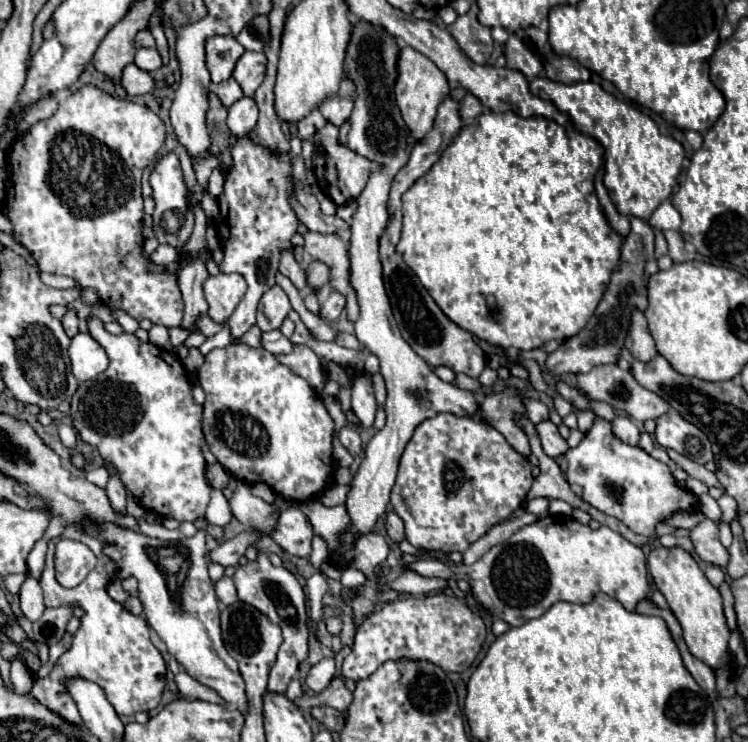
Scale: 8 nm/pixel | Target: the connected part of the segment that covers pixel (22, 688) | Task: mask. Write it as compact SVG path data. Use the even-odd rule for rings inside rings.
M20 660L12 662L12 670L10 670L10 678L12 678L12 688L16 694L28 694L34 682L34 674L28 670L28 666Z

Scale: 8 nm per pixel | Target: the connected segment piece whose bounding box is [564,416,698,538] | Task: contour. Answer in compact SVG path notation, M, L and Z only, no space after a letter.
M600 416L594 420L584 440L576 448L570 448L564 458L568 460L566 480L576 496L648 538L654 536L656 524L668 514L698 508L696 496L676 484L666 464L654 460L642 448L624 444L614 436L612 424Z

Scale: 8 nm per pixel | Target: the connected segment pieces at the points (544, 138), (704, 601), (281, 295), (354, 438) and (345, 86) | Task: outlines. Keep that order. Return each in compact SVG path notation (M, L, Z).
M490 112L474 118L466 124L454 142L442 152L440 160L426 172L422 178L414 182L414 186L402 196L402 238L396 250L402 254L404 262L414 270L420 278L422 286L440 306L440 310L460 328L476 334L480 340L486 340L492 346L502 348L518 348L518 350L534 350L546 344L548 340L566 340L572 334L578 334L588 318L596 312L596 306L610 282L610 274L620 260L622 236L608 226L608 220L602 212L602 206L594 194L594 176L602 166L604 146L596 142L596 138L582 134L574 128L564 128L546 118L520 118L512 112Z
M680 546L658 548L652 550L648 556L648 570L654 578L656 588L666 596L670 610L678 618L690 652L702 662L706 662L712 670L730 666L732 664L728 656L730 630L726 626L726 618L722 612L722 598L720 592L704 576L698 562Z
M280 286L268 290L258 306L258 328L262 332L278 330L290 312L290 302Z
M342 428L342 430L338 432L338 440L342 442L342 446L344 446L352 456L356 456L356 454L362 452L362 442L360 442L360 436L358 436L356 430Z
M344 76L338 92L320 102L320 112L324 114L326 120L340 126L352 114L354 102L356 102L356 86L348 76Z

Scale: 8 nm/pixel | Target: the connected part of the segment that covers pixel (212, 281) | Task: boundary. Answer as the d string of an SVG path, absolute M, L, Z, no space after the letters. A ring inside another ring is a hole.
M218 274L208 276L204 284L204 294L208 302L208 316L216 324L226 324L234 308L246 294L246 282L240 274Z

